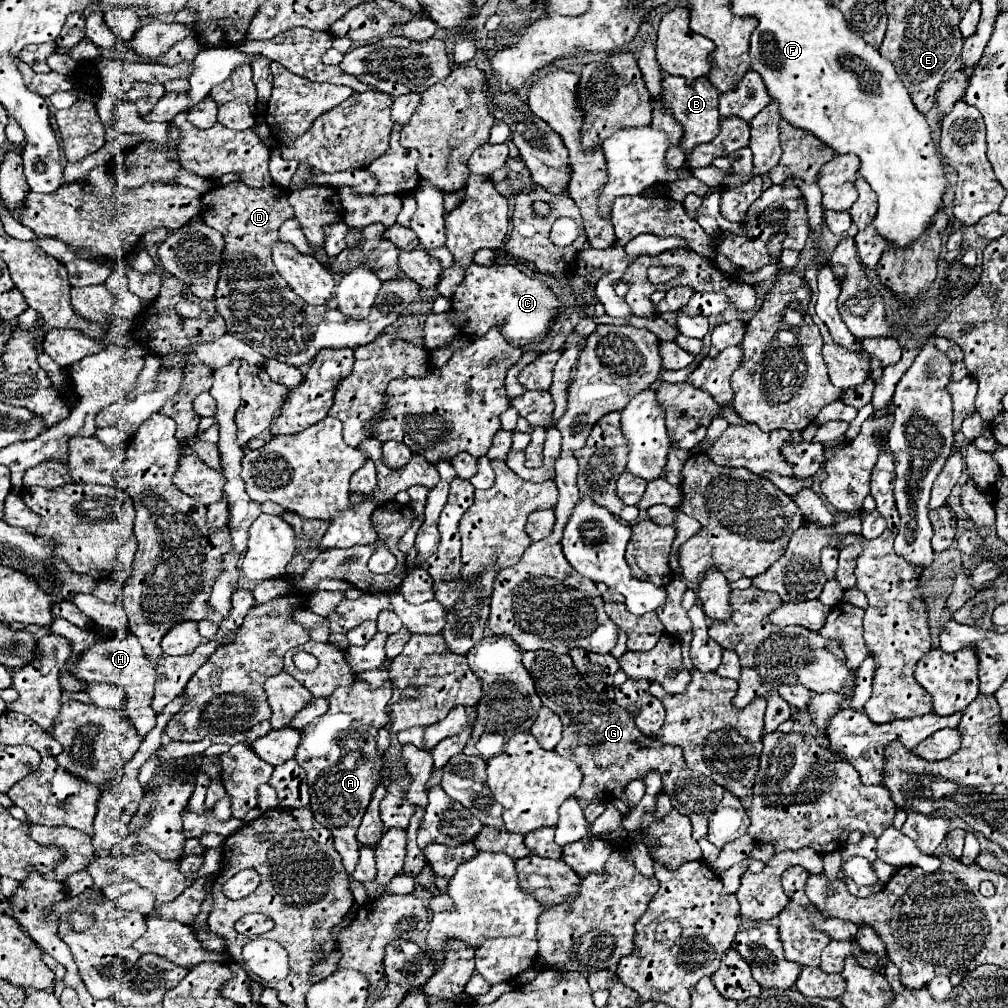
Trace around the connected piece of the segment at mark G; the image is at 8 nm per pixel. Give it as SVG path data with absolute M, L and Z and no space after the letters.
M549 650L525 652L523 664L535 682L535 692L543 706L553 710L563 722L563 738L555 752L573 760L583 772L583 782L571 798L583 804L611 802L625 792L625 786L631 780L645 778L649 772L659 772L663 780L663 792L671 798L673 808L691 818L693 838L699 840L707 834L707 820L725 792L723 786L687 768L681 748L645 738L625 708L607 696L593 694L567 654L555 654Z

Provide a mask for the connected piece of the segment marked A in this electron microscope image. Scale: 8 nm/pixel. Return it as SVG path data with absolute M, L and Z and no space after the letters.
M357 678L349 686L337 688L329 698L327 714L315 718L301 732L301 744L295 754L299 766L307 772L307 786L311 794L309 806L315 818L331 830L335 838L335 848L341 854L345 870L349 874L353 874L357 866L361 848L355 832L371 802L373 790L385 778L383 772L375 772L375 760L379 760L377 734L383 726L389 724L389 700L389 686L371 690L369 684L361 678Z

